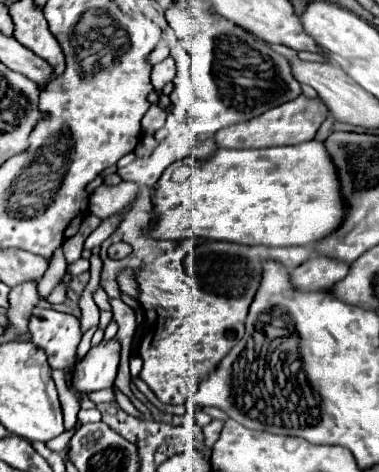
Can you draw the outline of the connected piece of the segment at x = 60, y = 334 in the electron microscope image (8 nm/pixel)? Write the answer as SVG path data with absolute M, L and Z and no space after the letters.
M36 307L28 329L32 333L32 341L48 353L50 367L72 367L74 353L82 337L80 321L74 315Z

